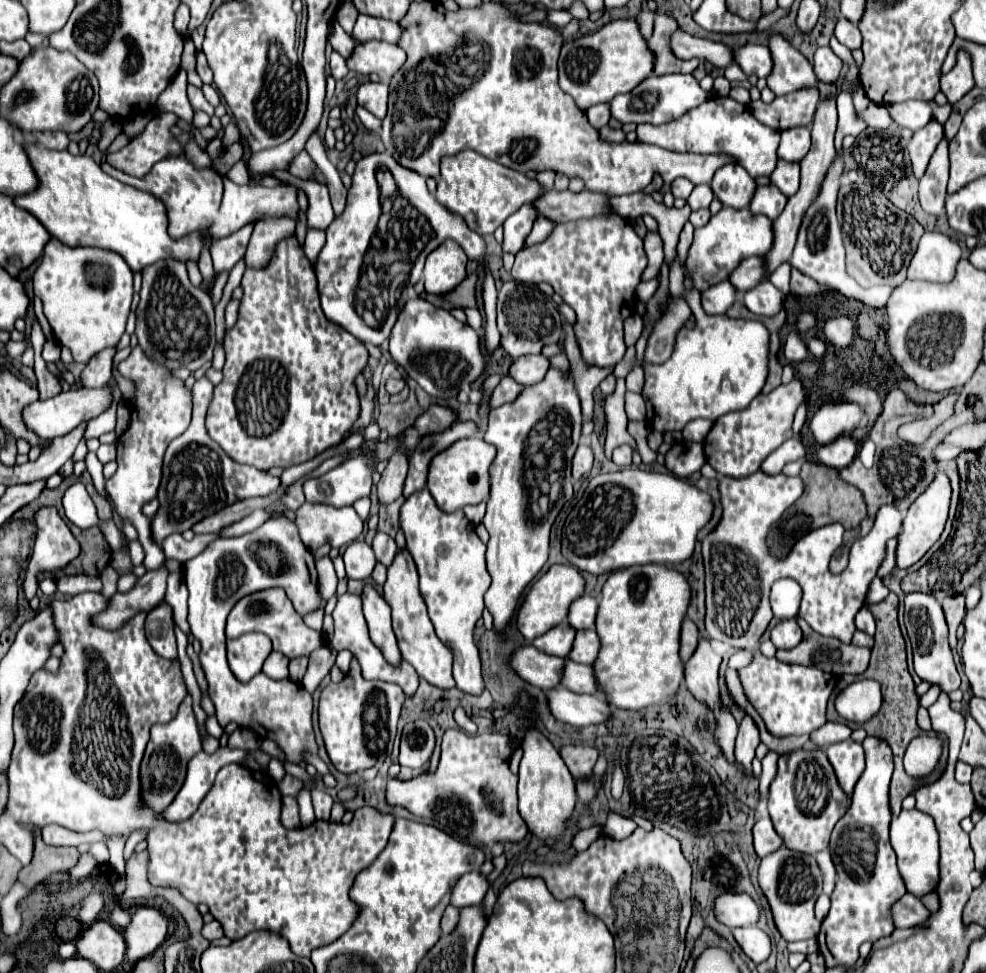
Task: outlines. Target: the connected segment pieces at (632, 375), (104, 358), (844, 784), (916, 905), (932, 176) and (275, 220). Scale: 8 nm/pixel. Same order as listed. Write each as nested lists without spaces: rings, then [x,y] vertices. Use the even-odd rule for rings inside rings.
[[[635,366],[625,378],[628,391],[640,393],[644,385],[644,371],[641,366]]]
[[[105,349],[103,353],[97,353],[87,367],[83,369],[79,383],[81,387],[103,387],[111,381],[111,365],[113,365],[115,349]]]
[[[847,739],[843,743],[835,743],[827,747],[827,757],[835,769],[835,775],[839,779],[841,789],[851,795],[855,783],[859,781],[863,769],[865,769],[865,755],[863,755],[863,745]]]
[[[905,893],[905,895],[901,897],[901,901],[895,903],[893,921],[895,921],[895,927],[897,927],[897,929],[923,925],[923,923],[927,923],[929,919],[931,919],[931,911],[929,911],[917,897],[911,897],[909,893]]]
[[[943,139],[927,165],[923,179],[919,181],[919,201],[923,211],[927,211],[929,215],[941,215],[945,211],[947,181],[949,181],[949,153],[947,141]]]
[[[261,217],[255,223],[245,261],[247,267],[261,267],[269,261],[273,247],[279,239],[295,233],[295,221],[291,217]]]

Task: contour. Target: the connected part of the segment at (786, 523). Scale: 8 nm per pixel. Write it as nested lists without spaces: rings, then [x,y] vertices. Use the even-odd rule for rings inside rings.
[[[807,461],[799,475],[805,483],[803,495],[799,497],[799,501],[795,501],[795,505],[789,511],[783,513],[781,525],[775,525],[775,529],[771,529],[769,545],[771,545],[771,553],[775,553],[777,557],[785,557],[791,545],[811,529],[823,527],[827,523],[841,523],[845,529],[857,529],[859,523],[867,517],[867,505],[863,493],[855,485],[845,483],[837,469]]]

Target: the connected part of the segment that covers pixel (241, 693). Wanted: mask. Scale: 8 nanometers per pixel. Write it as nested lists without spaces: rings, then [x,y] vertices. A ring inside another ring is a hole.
[[[277,517],[269,519],[253,533],[231,539],[215,539],[197,557],[185,561],[183,573],[189,589],[187,621],[191,625],[191,633],[201,641],[199,659],[209,683],[209,697],[217,709],[219,725],[225,727],[227,719],[231,719],[239,727],[271,739],[285,753],[285,761],[299,765],[305,761],[305,755],[317,755],[317,741],[311,725],[311,695],[291,679],[275,681],[265,673],[255,675],[249,683],[239,683],[225,657],[227,613],[231,613],[235,601],[245,595],[281,587],[301,617],[311,611],[325,609],[327,601],[319,593],[313,565],[295,565],[295,529],[297,525],[291,519]],[[239,561],[243,567],[239,567]]]

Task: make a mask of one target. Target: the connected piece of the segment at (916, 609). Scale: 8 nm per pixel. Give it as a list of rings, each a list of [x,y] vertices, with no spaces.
[[[907,593],[905,595],[905,627],[913,647],[913,663],[915,663],[917,675],[933,685],[941,685],[941,689],[947,693],[959,689],[961,678],[955,669],[952,650],[947,641],[949,629],[947,629],[941,603],[927,593]]]

